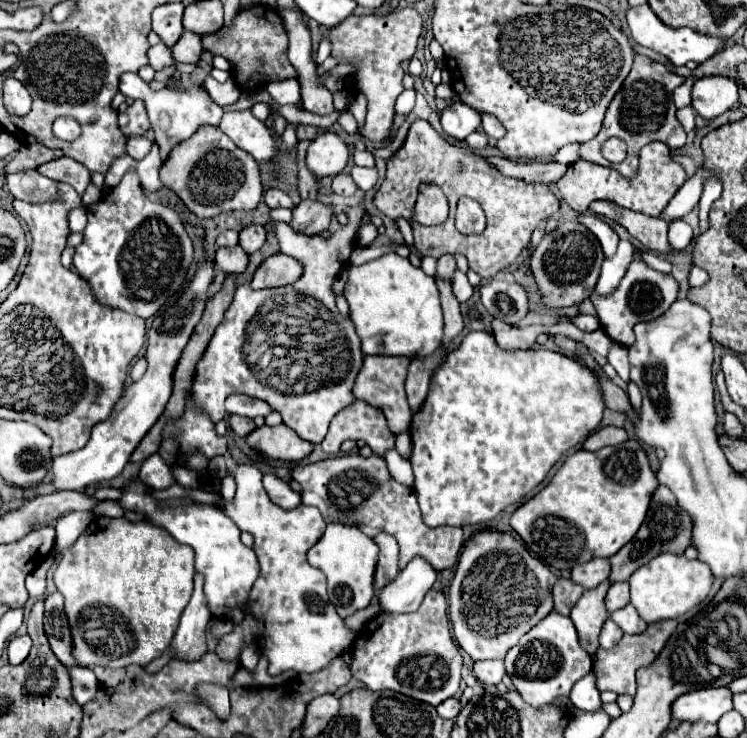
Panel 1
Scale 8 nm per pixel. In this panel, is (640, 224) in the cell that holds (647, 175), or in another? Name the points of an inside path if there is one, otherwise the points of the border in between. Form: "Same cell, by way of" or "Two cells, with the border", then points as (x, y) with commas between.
Two cells, with the border (606, 201), (617, 203), (620, 207), (625, 207), (626, 209), (637, 211), (638, 213), (644, 213), (644, 215), (649, 215), (650, 217), (660, 216)

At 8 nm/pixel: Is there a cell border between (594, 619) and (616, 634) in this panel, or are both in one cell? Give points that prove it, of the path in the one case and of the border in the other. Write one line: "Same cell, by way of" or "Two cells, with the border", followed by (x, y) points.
Two cells, with the border (599, 648), (600, 633), (602, 627), (604, 626), (604, 623), (609, 618)

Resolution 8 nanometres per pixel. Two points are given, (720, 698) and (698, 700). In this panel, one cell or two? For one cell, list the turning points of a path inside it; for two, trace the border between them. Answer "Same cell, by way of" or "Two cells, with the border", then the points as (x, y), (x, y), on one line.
Same cell, by way of (708, 706)

